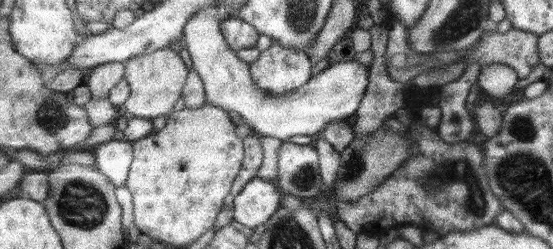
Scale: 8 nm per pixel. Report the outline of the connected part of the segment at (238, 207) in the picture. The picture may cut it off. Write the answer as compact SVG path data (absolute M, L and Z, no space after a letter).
M256 177L235 199L235 220L251 229L265 225L281 207L282 192L276 182Z

